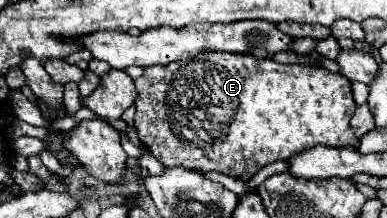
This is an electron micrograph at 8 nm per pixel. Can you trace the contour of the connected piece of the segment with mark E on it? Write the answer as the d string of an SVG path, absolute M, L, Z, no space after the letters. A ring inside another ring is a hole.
M204 52L192 60L182 60L182 62L172 62L166 66L148 66L144 68L144 74L134 80L136 86L136 116L134 116L134 126L140 134L142 144L152 152L154 158L158 158L162 164L166 164L168 168L172 166L182 166L188 170L216 170L240 180L248 180L250 176L254 176L260 168L264 168L266 164L278 162L278 160L286 160L292 152L300 152L304 148L312 148L312 146L336 146L336 148L356 148L360 142L354 138L354 132L350 128L350 116L356 110L352 92L350 92L350 82L342 76L342 74L334 74L326 68L316 68L316 66L300 66L300 64L278 64L274 60L256 60L254 56L240 56L240 54L228 54L228 52Z

